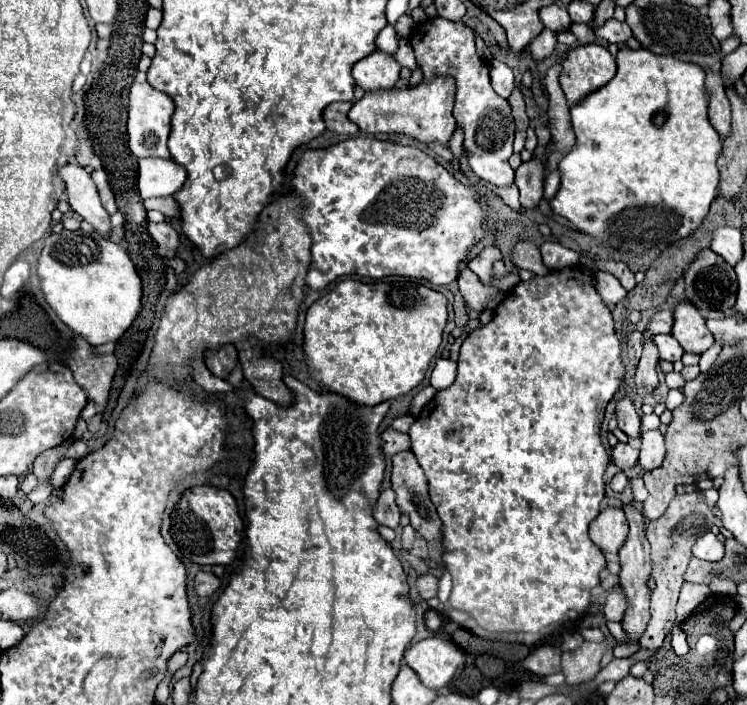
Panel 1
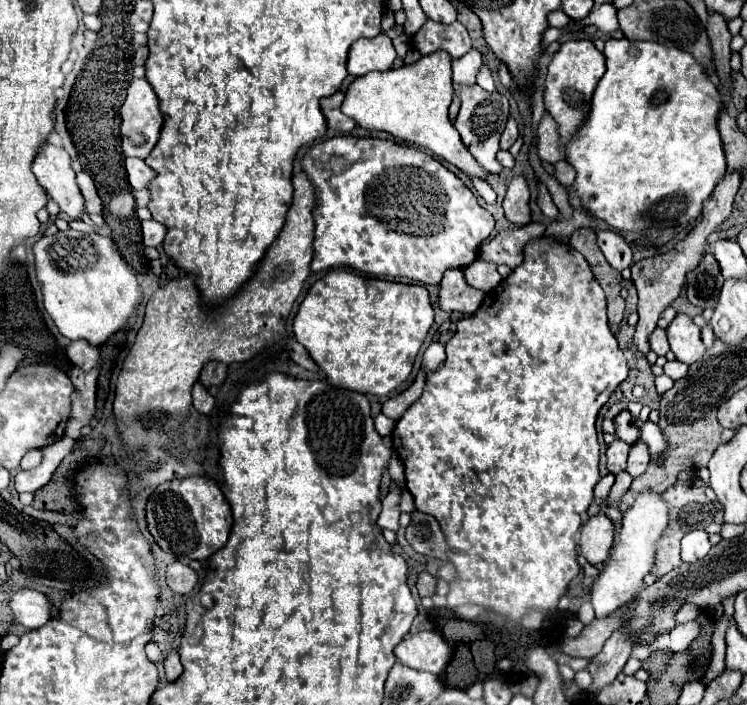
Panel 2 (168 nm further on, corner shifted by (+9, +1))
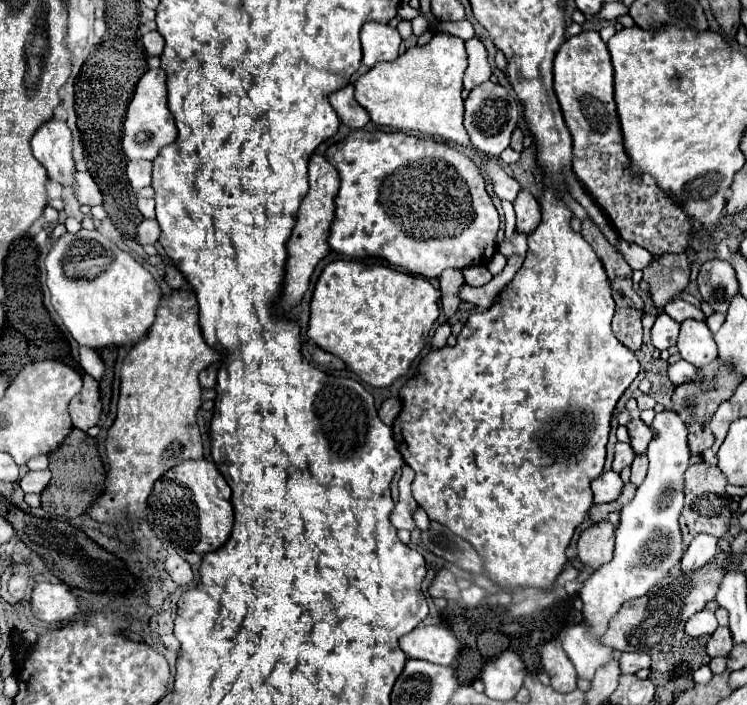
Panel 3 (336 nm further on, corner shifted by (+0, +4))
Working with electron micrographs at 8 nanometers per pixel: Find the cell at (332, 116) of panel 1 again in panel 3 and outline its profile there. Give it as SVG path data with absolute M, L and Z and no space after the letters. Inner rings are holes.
M351 83L345 85L343 89L331 93L331 95L329 95L329 101L331 101L333 109L337 111L339 119L341 119L347 127L351 127L351 129L361 129L361 127L365 127L365 125L369 123L367 111L365 111L365 109L355 101L355 97L353 97L353 85L351 85Z

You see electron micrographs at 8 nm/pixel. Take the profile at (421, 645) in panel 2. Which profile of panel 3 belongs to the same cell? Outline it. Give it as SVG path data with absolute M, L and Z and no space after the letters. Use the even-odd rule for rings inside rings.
M419 625L411 633L403 635L399 639L399 645L407 657L437 665L451 665L461 649L461 643L453 635L453 631L445 625Z

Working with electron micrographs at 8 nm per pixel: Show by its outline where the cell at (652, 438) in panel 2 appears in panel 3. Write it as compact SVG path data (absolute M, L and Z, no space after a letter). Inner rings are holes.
M661 411L655 415L653 439L647 449L649 471L641 487L637 489L631 503L621 509L621 521L615 527L615 553L613 559L595 569L579 591L583 601L583 621L571 629L563 629L559 639L571 663L577 669L579 679L591 681L595 671L613 659L613 650L602 645L599 637L607 631L611 617L621 609L623 603L647 595L683 557L683 539L679 531L679 515L683 509L683 483L689 467L687 447L687 425L673 411Z

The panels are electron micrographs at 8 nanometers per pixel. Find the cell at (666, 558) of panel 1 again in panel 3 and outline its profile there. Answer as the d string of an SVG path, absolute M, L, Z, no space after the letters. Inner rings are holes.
M701 461L687 469L687 473L685 473L685 507L679 517L685 545L689 545L695 539L695 535L699 535L699 533L709 533L717 539L727 537L727 515L731 519L731 509L727 511L729 497L725 493L725 485L727 485L727 479L721 473L721 469L715 465L707 465L705 461Z

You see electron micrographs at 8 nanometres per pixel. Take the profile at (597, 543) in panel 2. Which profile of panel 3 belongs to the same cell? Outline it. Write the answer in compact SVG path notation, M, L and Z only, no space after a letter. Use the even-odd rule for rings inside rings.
M601 521L585 529L577 541L579 559L583 565L597 569L611 561L615 543L615 527L609 521Z

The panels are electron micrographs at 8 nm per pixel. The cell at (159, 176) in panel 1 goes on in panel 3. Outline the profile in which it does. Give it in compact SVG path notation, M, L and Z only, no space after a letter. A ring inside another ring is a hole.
M131 161L127 165L127 179L135 193L151 185L151 161Z

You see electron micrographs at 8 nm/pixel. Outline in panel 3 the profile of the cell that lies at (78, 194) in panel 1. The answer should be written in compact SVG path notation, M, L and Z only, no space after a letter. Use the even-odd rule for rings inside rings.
M49 119L37 127L31 149L35 159L47 169L49 177L61 185L73 187L75 163L71 157L71 131L65 121Z

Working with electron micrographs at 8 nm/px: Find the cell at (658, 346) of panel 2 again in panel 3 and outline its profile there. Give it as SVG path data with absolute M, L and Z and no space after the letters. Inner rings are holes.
M667 313L657 315L657 321L651 329L651 341L659 351L665 351L667 347L677 343L677 335L679 335L679 323L673 321Z

